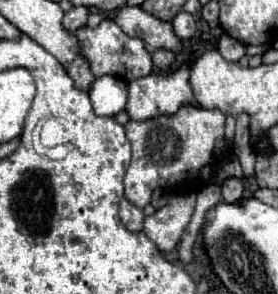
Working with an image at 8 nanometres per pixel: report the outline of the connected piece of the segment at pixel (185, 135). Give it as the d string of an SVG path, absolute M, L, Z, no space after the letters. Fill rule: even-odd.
M186 104L172 116L162 114L144 122L130 120L124 128L132 144L132 162L124 174L124 196L134 206L144 208L154 188L180 188L184 182L196 180L204 164L212 164L214 142L224 136L224 114Z

